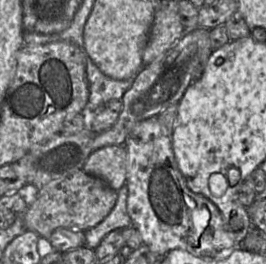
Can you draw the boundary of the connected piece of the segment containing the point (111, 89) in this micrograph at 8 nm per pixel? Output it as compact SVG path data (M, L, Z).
M87 56L86 60L86 74L89 83L89 99L86 107L81 112L87 117L88 124L89 118L110 100L122 100L126 91L132 86L135 77L129 79L117 80L105 75L98 66Z

